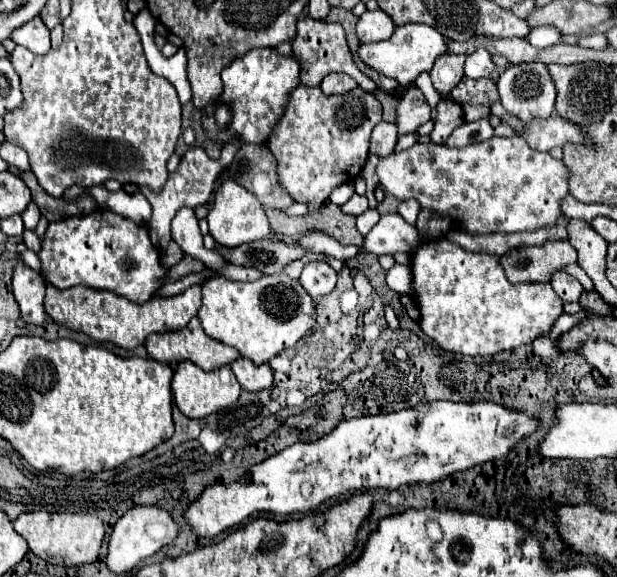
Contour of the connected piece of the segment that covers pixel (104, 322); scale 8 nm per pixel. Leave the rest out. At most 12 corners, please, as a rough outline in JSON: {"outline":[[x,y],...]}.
{"outline":[[87,286],[43,306],[61,326],[133,350],[151,332],[187,326],[199,286],[135,304]]}

